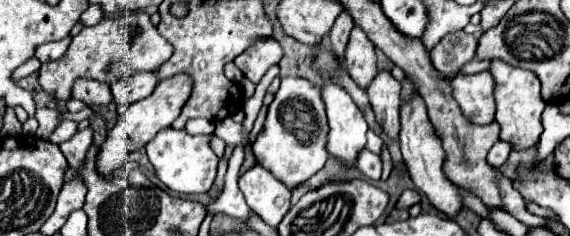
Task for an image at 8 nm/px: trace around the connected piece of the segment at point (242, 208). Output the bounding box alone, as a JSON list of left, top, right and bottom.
[206,146,252,220]

